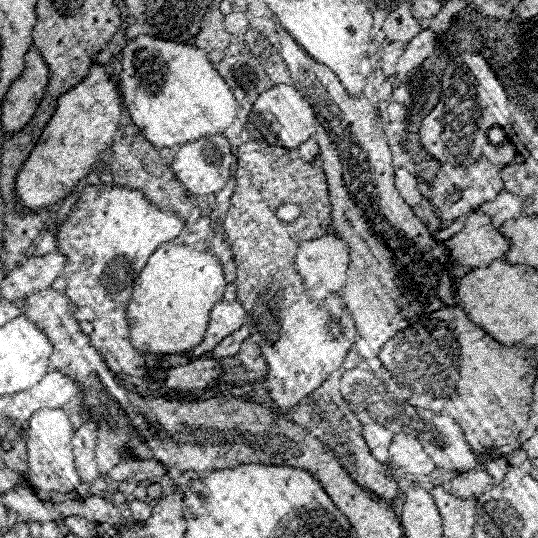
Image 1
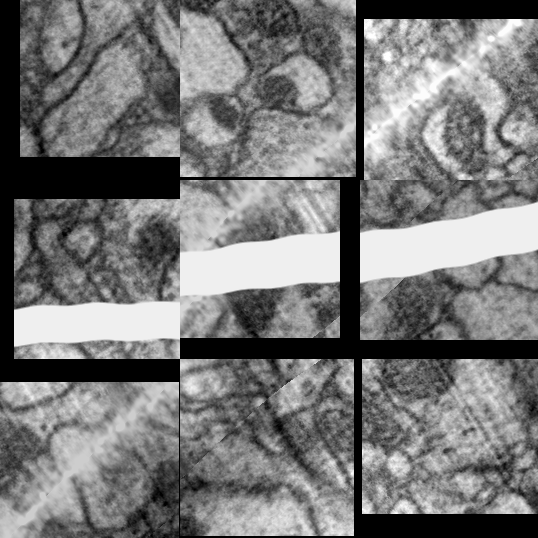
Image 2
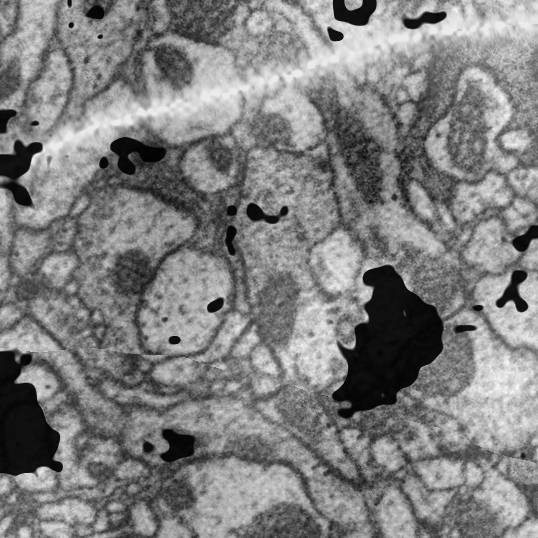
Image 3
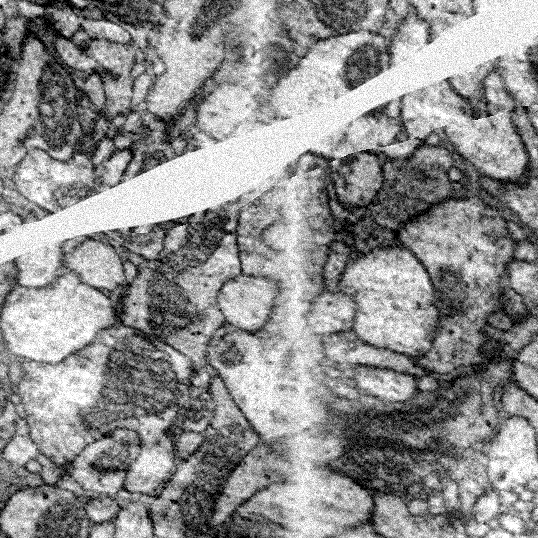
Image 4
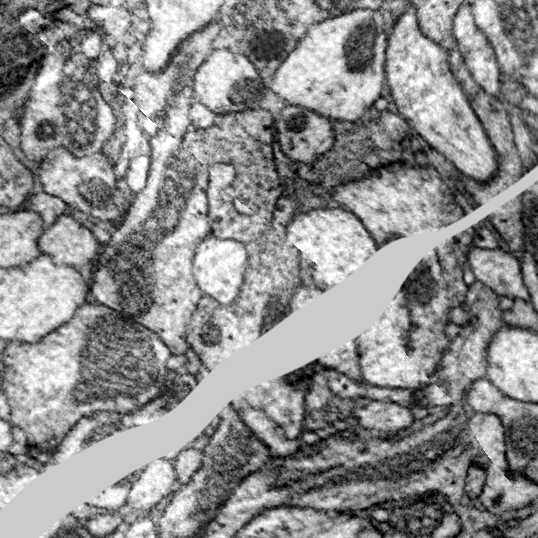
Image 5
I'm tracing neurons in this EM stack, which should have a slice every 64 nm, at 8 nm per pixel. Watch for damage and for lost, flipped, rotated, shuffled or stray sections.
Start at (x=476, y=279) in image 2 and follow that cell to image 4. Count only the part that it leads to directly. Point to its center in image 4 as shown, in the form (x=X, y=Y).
(x=98, y=265)

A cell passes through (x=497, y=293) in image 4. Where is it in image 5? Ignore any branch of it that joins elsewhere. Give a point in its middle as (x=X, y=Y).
(x=411, y=214)

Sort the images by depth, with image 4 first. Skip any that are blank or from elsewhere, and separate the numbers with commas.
4, 5, 1, 3, 2

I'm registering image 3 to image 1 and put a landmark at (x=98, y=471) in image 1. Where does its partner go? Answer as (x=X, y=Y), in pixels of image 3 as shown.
(x=73, y=470)

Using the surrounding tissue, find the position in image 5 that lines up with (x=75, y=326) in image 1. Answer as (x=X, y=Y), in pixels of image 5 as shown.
(x=459, y=328)

